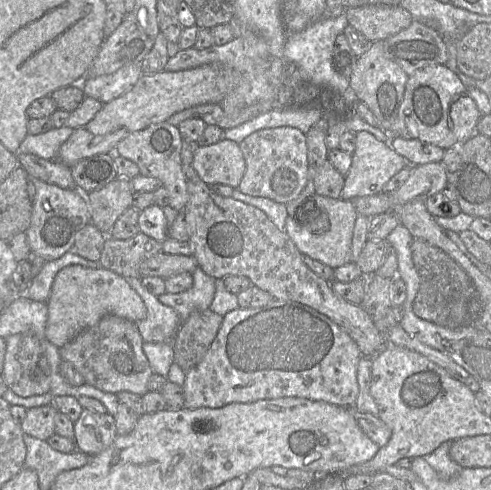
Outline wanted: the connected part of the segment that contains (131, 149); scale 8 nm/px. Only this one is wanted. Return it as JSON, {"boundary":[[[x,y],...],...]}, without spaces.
{"boundary":[[[162,122],[129,134],[116,145],[114,154],[134,162],[140,175],[158,179],[169,193],[169,206],[178,212],[183,210],[188,201],[180,156],[182,145],[183,139],[178,127]]]}

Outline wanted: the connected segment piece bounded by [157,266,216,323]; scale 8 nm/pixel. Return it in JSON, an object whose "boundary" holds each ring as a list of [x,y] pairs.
{"boundary":[[[199,266],[193,270],[191,275],[193,284],[189,289],[179,293],[164,293],[157,296],[162,304],[177,312],[181,323],[193,311],[208,309],[215,294],[215,278],[203,272]]]}

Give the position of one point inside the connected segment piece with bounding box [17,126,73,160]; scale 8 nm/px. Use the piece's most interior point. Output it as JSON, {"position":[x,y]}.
{"position":[46,145]}

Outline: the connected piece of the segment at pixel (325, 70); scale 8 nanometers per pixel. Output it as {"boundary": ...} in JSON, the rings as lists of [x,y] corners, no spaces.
{"boundary":[[[345,12],[336,17],[319,20],[301,32],[288,35],[283,58],[287,63],[294,65],[297,76],[291,80],[290,94],[285,106],[277,107],[239,126],[224,130],[223,137],[240,144],[256,131],[277,127],[297,128],[307,134],[320,118],[330,117],[330,125],[332,123],[343,125],[345,130],[354,133],[367,131],[381,142],[390,142],[392,137],[384,130],[373,127],[359,117],[355,115],[352,117],[344,110],[340,110],[350,95],[356,100],[350,88],[349,78],[339,74],[333,67],[334,43],[347,25]]]}

